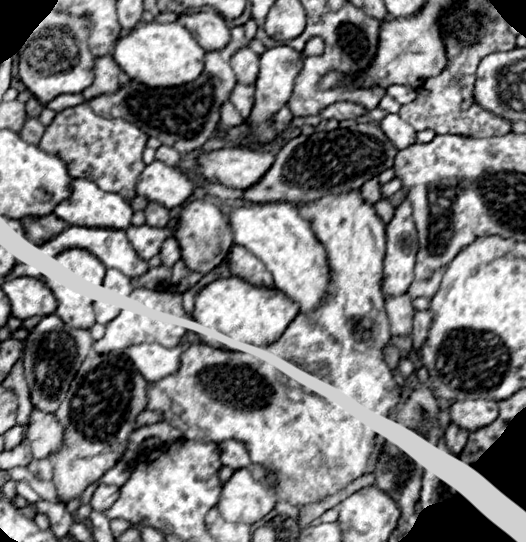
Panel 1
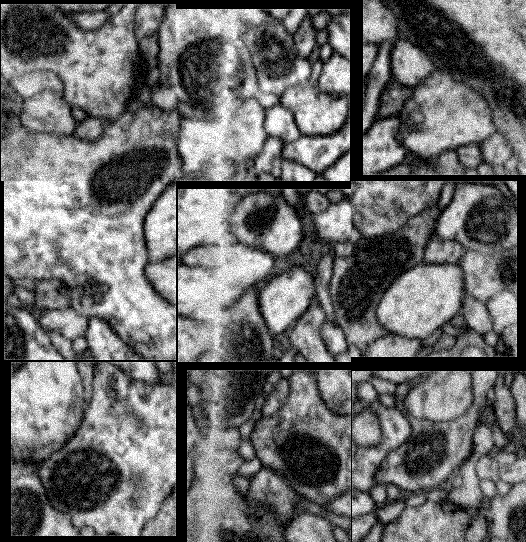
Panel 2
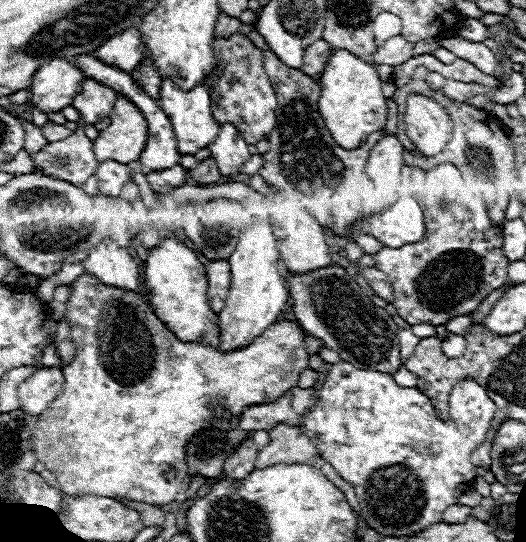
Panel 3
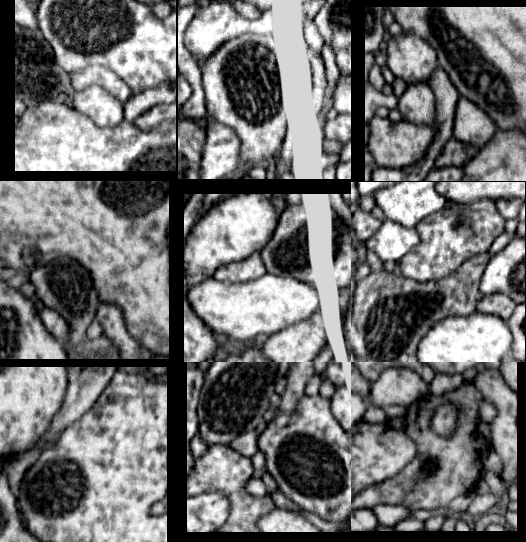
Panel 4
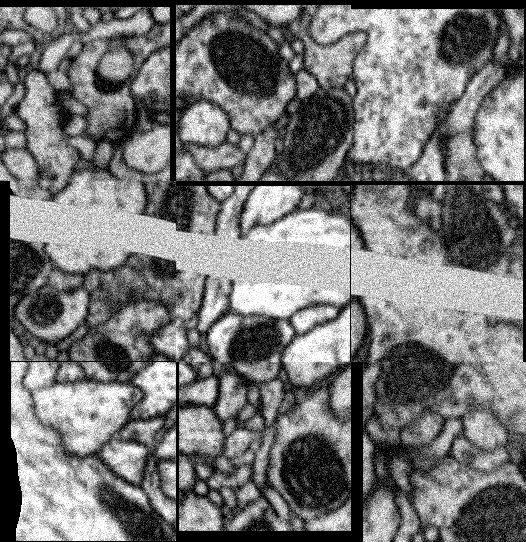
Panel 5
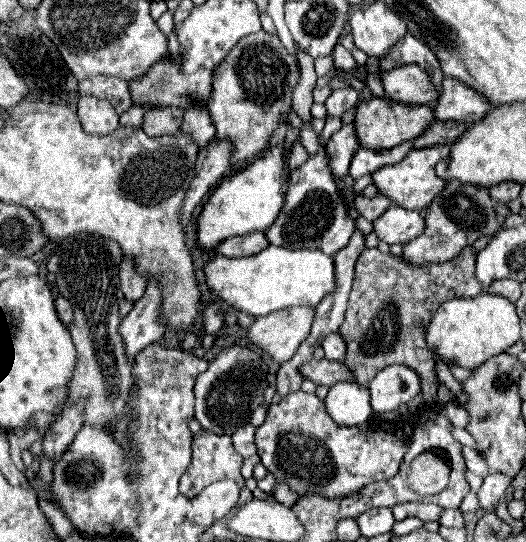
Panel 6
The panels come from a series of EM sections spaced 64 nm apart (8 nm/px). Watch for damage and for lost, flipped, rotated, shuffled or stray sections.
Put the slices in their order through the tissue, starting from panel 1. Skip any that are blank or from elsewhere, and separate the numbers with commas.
1, 2, 3, 4, 5, 6

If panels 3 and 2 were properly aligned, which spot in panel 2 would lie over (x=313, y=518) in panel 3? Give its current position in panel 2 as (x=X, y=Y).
(x=34, y=410)

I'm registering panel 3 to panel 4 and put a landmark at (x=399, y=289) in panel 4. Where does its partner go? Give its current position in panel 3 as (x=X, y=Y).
(x=277, y=145)

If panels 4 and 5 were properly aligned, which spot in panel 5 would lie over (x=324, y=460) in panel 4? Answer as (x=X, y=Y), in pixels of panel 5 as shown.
(x=231, y=68)

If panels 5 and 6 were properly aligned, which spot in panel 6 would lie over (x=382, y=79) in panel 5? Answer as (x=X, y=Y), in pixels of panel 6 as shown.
(x=165, y=443)

